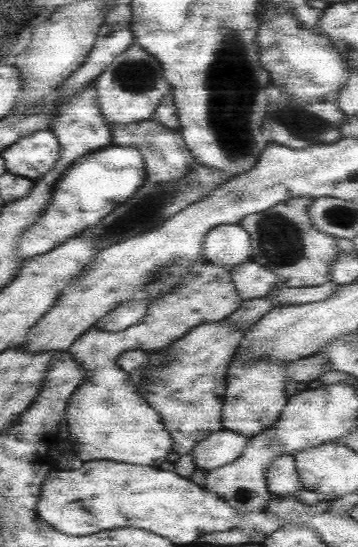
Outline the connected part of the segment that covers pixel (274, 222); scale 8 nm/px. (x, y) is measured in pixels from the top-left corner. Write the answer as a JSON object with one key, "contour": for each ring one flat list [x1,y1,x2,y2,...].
{"contour":[[293,198,265,212,249,214,245,220,241,220,241,226,251,238,251,262,257,262,265,270,279,276,277,290,331,282,331,270,341,256,341,248,337,246,337,238,315,234,315,228,307,216,307,206,311,202,313,200,309,198]]}

